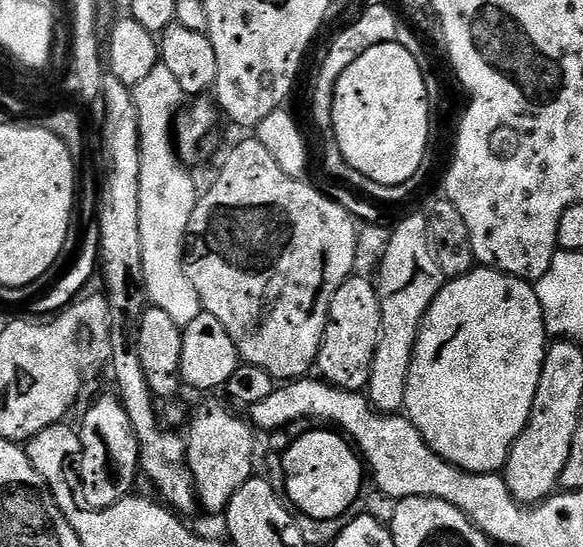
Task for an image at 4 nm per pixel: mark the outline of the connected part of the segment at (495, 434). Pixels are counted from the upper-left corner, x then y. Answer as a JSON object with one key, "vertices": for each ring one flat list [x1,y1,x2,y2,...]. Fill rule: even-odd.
{"vertices":[[480,267,472,270,469,275,447,280,436,294,436,299,430,305,428,312,424,314,424,324,420,327,416,338,416,348,412,351,412,364,408,374,404,402,407,418,411,419,412,424,422,433,424,440,447,463,453,463,455,467,460,467,463,471,477,471,483,475,499,472,504,462,508,460,514,441,520,436,522,429,526,429,526,421,530,417,534,397,538,393,538,381,542,377,542,365,549,346,550,336,542,313,542,305,538,301,535,286,529,280,519,279,501,271,493,271,491,267]]}

